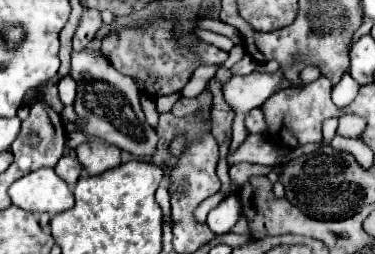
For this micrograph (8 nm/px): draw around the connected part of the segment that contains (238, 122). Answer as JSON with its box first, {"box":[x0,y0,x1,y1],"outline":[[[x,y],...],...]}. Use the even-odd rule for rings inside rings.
{"box":[221,72,283,153],"outline":[[[251,72],[247,76],[231,76],[225,84],[221,84],[225,102],[233,108],[233,142],[231,142],[229,153],[235,152],[235,148],[245,140],[245,114],[251,108],[259,108],[275,90],[275,86],[283,80],[283,72],[277,74],[259,74]]]}

